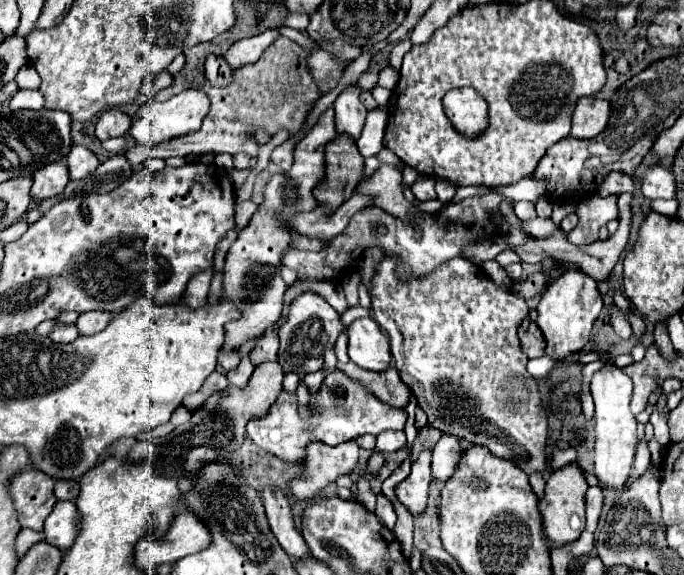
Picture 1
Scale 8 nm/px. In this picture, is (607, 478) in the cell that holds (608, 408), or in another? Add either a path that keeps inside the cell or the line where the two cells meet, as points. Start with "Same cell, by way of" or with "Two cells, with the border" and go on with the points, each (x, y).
Same cell, by way of (617, 443)

